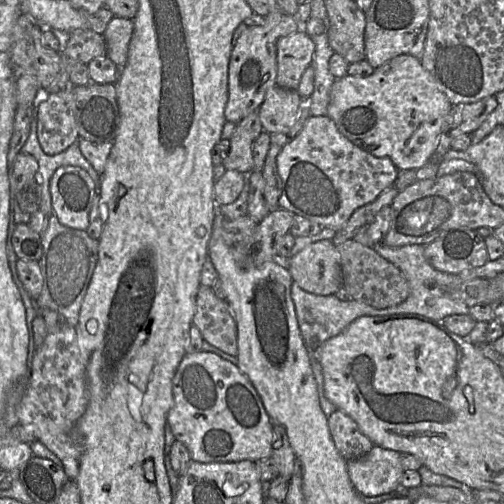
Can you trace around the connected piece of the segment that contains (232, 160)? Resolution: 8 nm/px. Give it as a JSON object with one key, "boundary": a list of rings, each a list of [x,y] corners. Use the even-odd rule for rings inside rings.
{"boundary":[[[258,110],[253,111],[237,123],[235,131],[229,139],[229,153],[223,160],[223,166],[226,170],[236,170],[241,173],[253,171],[252,147],[263,130]]]}

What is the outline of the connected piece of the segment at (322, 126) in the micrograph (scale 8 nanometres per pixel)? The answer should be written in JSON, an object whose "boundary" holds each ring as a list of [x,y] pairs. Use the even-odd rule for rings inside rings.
{"boundary":[[[310,116],[302,130],[277,156],[282,181],[279,208],[303,216],[323,228],[342,228],[361,206],[393,186],[398,168],[388,157],[379,158],[353,144],[328,116]]]}

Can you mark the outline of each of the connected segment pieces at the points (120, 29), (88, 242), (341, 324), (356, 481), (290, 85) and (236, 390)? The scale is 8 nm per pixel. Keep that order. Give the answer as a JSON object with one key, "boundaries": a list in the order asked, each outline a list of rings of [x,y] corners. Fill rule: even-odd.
{"boundaries":[[[[114,17],[103,33],[107,47],[106,56],[120,68],[127,61],[133,31],[134,22],[132,19]]],[[[55,214],[48,218],[48,225],[42,233],[42,255],[38,261],[43,276],[43,289],[35,299],[40,309],[49,308],[57,311],[66,319],[67,324],[77,326],[80,308],[88,289],[93,271],[98,260],[98,239],[91,238],[85,230],[78,230],[62,225]]],[[[295,282],[291,286],[291,297],[295,306],[301,337],[309,353],[309,359],[311,358],[311,352],[315,352],[328,339],[339,335],[357,318],[388,315],[382,314],[381,310],[370,308],[368,304],[361,301],[341,301],[335,294],[322,296],[306,292]]],[[[377,445],[363,457],[347,460],[347,470],[354,488],[365,497],[398,490],[404,473],[400,453]]],[[[297,31],[281,37],[277,42],[276,86],[296,90],[314,52],[315,43],[306,32]]],[[[207,351],[186,353],[173,377],[172,392],[173,405],[167,414],[167,424],[175,439],[186,446],[192,460],[201,463],[240,462],[271,457],[273,422],[256,389],[237,365]]]]}

